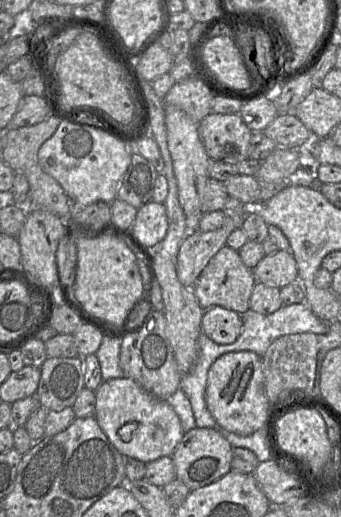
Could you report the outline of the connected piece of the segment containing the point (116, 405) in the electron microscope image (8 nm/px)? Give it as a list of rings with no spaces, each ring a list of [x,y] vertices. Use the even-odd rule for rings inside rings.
[[[128,377],[102,381],[95,391],[95,418],[110,442],[129,458],[145,464],[171,456],[184,436],[180,419],[172,406],[146,391]]]

